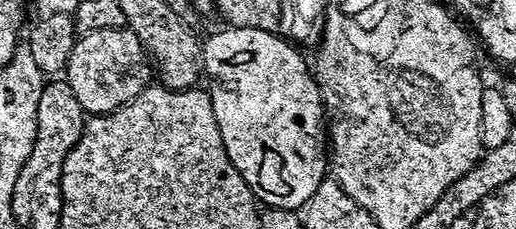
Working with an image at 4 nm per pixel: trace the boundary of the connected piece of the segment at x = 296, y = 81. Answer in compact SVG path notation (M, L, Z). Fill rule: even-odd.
M227 26L225 30L218 31L215 35L210 35L204 39L202 43L202 66L208 79L210 75L211 83L208 84L208 90L212 101L212 113L216 113L216 125L220 129L220 137L224 141L228 157L236 165L240 177L244 177L244 181L250 186L250 192L259 204L266 207L301 209L306 206L308 197L312 197L312 193L316 193L316 185L320 185L320 181L328 171L328 159L324 154L324 108L322 95L318 91L318 82L314 80L308 63L302 60L301 53L297 51L299 48L287 42L281 34L265 32L258 28L234 26Z

